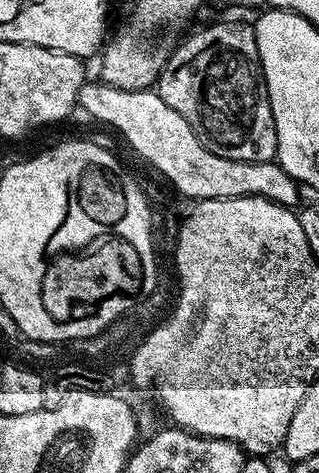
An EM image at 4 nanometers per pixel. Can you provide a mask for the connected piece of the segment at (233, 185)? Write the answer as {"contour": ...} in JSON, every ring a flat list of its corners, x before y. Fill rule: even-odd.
{"contour":[[89,81,80,90,79,109,84,109,90,117,113,126,157,170,155,173,178,193,201,202,258,196,280,206,292,208,297,205,298,184,280,167,279,162,226,160,226,156,218,156,203,146,196,137,194,128,190,128,190,124,186,124,186,120,182,120,182,116,178,116,178,112,174,112,174,108,170,108,170,104,166,104,159,93,151,89,123,90,96,82]]}

